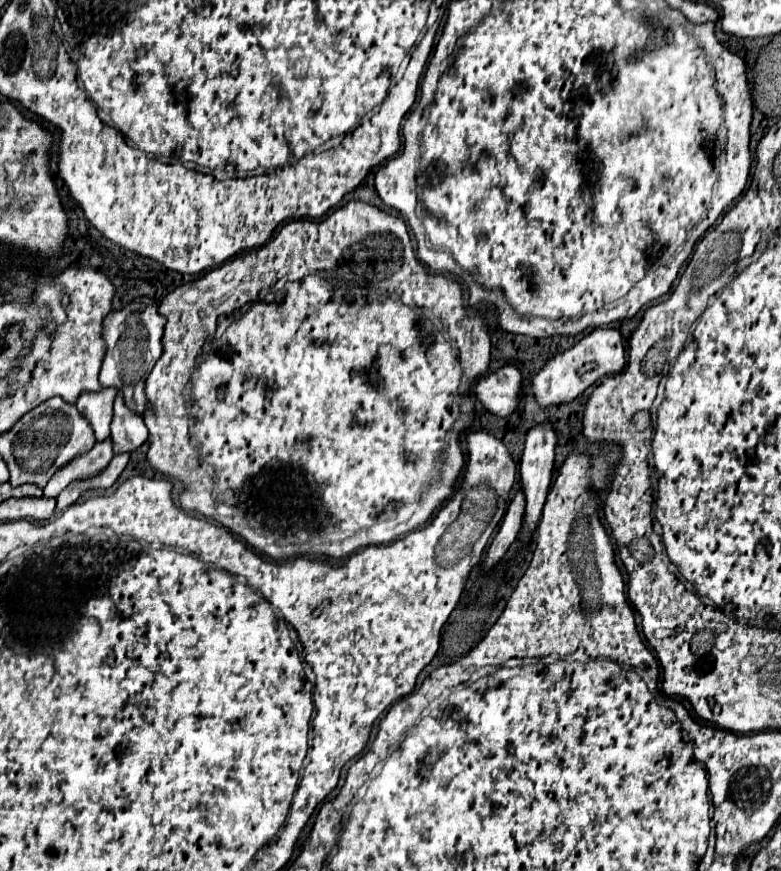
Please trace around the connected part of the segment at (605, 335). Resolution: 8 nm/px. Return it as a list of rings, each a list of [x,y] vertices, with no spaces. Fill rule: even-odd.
[[[594,329],[572,349],[552,357],[532,381],[532,391],[542,407],[568,403],[606,373],[618,373],[626,365],[626,341],[618,329]]]

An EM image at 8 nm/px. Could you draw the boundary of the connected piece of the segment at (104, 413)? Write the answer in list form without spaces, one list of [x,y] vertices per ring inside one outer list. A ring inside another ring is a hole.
[[[104,387],[98,393],[82,393],[76,401],[78,411],[90,421],[96,441],[106,439],[110,435],[110,421],[112,421],[112,405],[116,399],[114,387]]]

